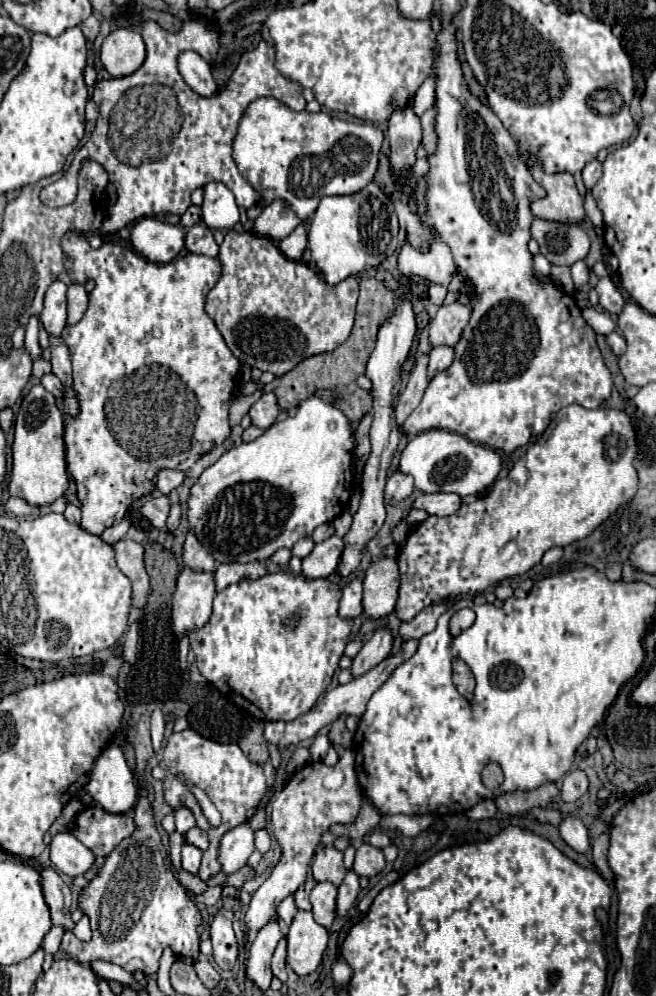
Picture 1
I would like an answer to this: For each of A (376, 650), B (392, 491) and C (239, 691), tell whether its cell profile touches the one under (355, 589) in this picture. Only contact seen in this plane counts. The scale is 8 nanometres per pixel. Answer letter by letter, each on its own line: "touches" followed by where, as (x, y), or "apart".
A: apart
B: apart
C: touches (338, 606)

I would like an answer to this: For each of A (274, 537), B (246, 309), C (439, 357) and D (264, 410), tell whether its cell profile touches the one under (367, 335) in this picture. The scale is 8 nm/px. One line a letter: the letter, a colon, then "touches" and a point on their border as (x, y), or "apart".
A: touches (341, 411)
B: touches (341, 344)
C: apart
D: touches (276, 400)

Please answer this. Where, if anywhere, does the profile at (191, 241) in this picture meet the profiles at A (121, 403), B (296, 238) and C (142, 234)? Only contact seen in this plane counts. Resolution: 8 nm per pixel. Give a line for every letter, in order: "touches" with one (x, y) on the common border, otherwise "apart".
A: touches (201, 254)
B: apart
C: touches (183, 240)

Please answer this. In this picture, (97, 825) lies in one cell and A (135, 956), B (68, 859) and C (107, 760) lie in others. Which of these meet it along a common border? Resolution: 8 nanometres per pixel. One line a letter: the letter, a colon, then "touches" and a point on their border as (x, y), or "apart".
A: touches (126, 837)
B: touches (82, 843)
C: touches (110, 811)

